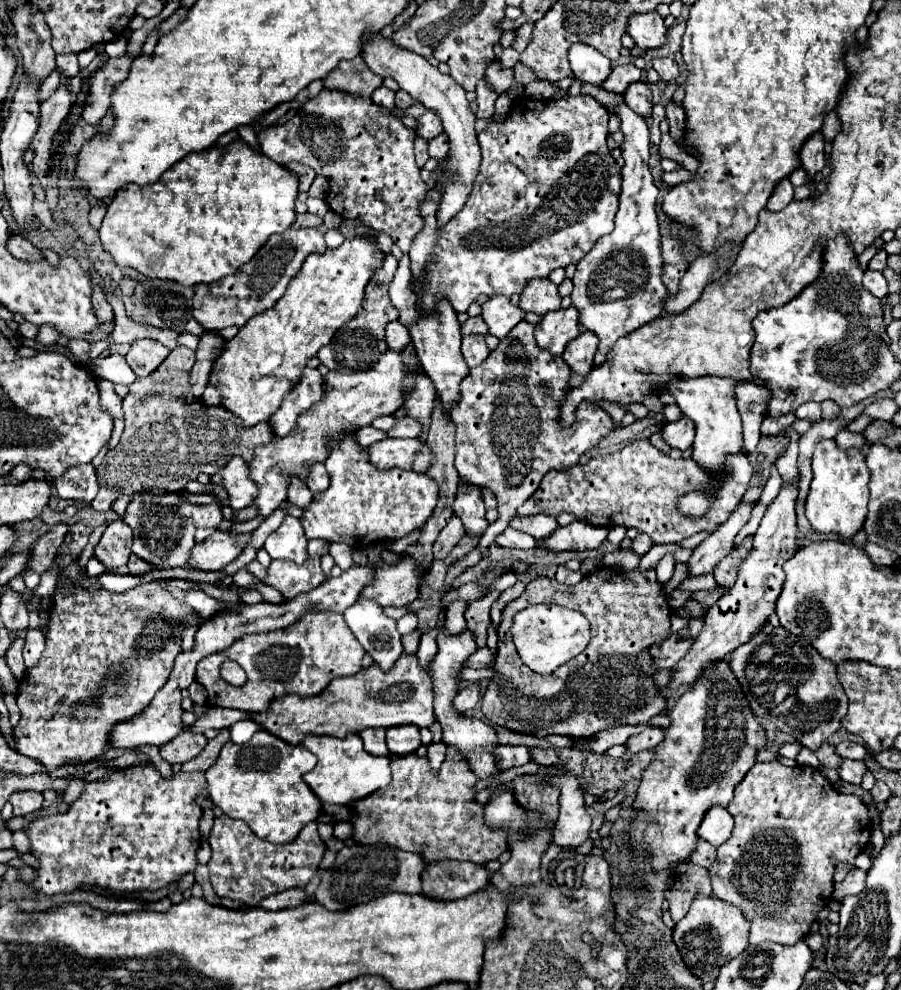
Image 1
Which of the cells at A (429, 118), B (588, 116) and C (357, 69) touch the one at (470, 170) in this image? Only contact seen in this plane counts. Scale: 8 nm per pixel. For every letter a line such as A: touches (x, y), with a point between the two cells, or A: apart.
A: touches (439, 117)
B: touches (467, 196)
C: touches (369, 68)

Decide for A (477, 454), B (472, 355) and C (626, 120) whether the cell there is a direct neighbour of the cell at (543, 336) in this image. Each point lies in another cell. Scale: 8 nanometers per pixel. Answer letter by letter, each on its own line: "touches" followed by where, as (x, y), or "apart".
A: touches (542, 347)
B: apart
C: touches (577, 311)

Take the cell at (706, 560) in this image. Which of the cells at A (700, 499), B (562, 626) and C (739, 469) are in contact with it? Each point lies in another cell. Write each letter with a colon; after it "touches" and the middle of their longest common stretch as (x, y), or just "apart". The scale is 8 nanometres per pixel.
A: apart
B: apart
C: touches (727, 518)

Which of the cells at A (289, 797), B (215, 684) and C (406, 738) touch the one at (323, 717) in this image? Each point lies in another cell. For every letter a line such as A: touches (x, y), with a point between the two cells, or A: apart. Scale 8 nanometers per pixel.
A: touches (281, 738)
B: touches (307, 696)
C: touches (404, 725)

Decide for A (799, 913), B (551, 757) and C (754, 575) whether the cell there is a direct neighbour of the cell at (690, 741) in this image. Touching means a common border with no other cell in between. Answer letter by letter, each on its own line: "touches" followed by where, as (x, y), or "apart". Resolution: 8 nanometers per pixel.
A: touches (738, 783)
B: apart
C: touches (707, 668)

